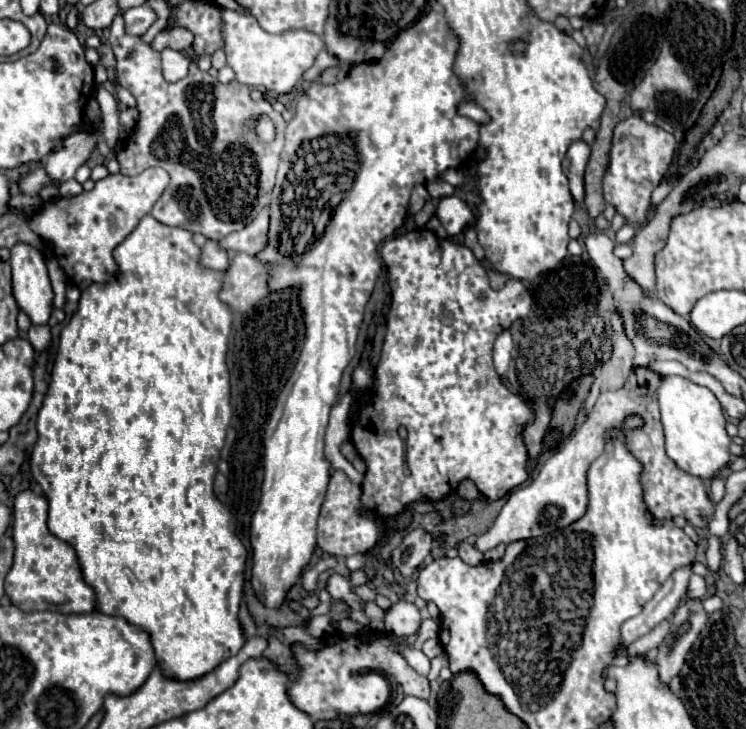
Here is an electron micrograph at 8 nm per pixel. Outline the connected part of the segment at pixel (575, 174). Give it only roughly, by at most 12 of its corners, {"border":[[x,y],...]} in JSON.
{"border":[[584,140],[570,144],[562,162],[570,192],[584,200],[584,168],[590,156]]}

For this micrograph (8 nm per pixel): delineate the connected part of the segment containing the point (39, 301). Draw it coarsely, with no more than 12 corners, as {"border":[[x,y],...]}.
{"border":[[10,250],[12,292],[34,326],[48,324],[54,292],[42,254]]}

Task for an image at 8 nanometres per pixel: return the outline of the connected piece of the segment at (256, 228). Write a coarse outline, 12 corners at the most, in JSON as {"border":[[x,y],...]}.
{"border":[[268,208],[244,230],[218,240],[226,252],[254,256],[266,246]]}

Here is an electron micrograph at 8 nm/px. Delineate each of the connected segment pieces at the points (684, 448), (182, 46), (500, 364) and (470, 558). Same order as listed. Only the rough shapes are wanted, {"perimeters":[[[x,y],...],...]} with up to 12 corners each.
{"perimeters":[[[682,376],[656,394],[666,454],[714,478],[730,462],[716,396]],[[186,28],[162,30],[150,44],[156,52],[172,48],[186,52],[192,32]],[[504,330],[494,342],[494,368],[506,374],[512,336]],[[468,542],[456,544],[458,556],[470,564],[478,566],[484,556]]]}

